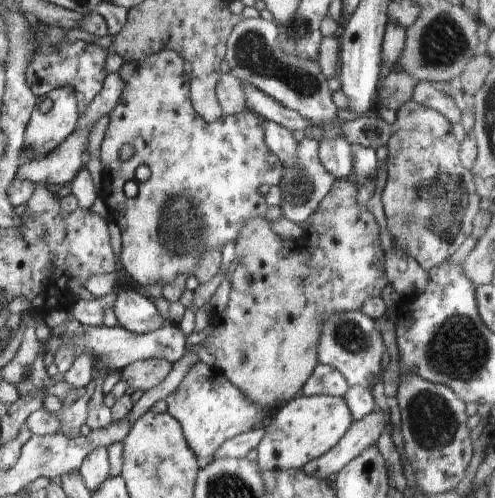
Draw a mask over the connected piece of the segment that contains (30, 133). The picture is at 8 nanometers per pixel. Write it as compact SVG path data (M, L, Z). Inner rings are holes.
M60 87L38 96L37 105L32 111L24 133L25 148L33 153L32 159L40 159L62 144L64 139L78 128L79 116L79 106L72 89Z

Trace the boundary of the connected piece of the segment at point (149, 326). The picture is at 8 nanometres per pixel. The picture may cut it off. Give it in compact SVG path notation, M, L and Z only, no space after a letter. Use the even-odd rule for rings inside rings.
M119 286L115 291L117 297L113 310L118 325L128 332L141 335L158 330L164 319L158 313L155 302L142 296L129 287Z

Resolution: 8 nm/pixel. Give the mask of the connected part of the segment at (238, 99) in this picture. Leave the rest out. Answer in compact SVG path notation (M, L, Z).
M232 73L220 75L215 93L224 115L235 115L247 109L242 82Z

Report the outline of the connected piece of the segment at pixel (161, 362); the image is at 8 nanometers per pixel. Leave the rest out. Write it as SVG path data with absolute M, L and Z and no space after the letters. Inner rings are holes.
M148 359L127 364L121 371L121 380L134 390L148 390L160 384L170 372L172 363L164 359Z

